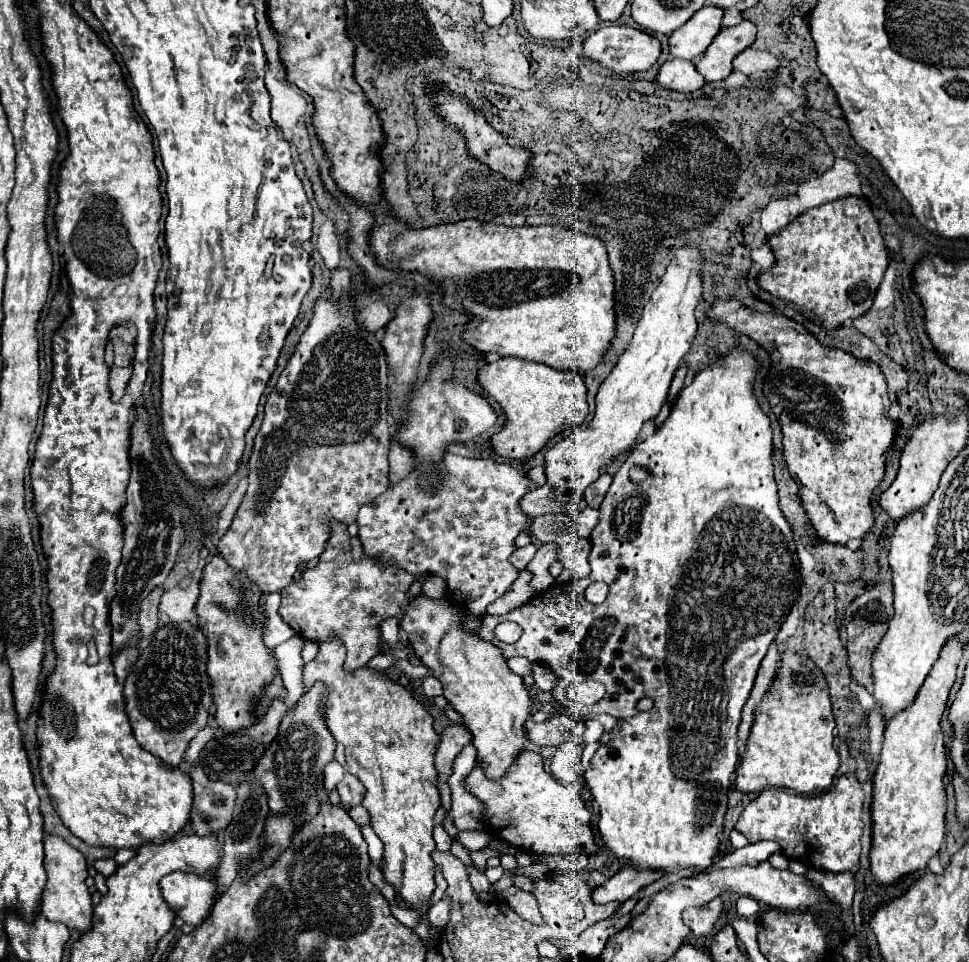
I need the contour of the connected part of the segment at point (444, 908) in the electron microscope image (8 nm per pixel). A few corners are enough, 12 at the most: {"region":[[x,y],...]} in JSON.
{"region":[[440,899],[428,911],[432,929],[442,931],[448,923],[448,899]]}

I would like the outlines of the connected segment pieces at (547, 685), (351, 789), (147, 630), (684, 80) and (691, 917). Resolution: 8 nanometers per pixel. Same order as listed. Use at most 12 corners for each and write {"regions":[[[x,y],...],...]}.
{"regions":[[[534,663],[534,681],[552,691],[558,677],[548,667]],[[344,775],[336,789],[342,805],[360,805],[366,793],[354,775]],[[156,587],[140,611],[142,637],[158,629],[158,603],[164,589]],[[672,59],[656,81],[676,91],[698,91],[706,83],[696,65]],[[716,897],[702,907],[689,907],[683,922],[704,937],[712,933],[722,913]]]}

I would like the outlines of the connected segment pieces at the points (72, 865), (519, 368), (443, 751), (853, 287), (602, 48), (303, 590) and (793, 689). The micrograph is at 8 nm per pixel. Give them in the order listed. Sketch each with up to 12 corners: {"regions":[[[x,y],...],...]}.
{"regions":[[[44,837],[40,913],[70,929],[92,927],[84,855]],[[504,357],[478,383],[506,415],[498,457],[534,457],[588,415],[568,369]],[[450,725],[436,745],[436,771],[442,797],[444,829],[456,839],[450,815],[452,763],[472,741],[466,727]],[[870,203],[768,237],[760,289],[826,331],[870,309],[888,251]],[[604,25],[584,53],[614,73],[648,71],[662,47],[654,35]],[[330,521],[318,565],[280,591],[280,617],[342,639],[344,669],[380,653],[414,577],[370,561]],[[786,649],[754,709],[734,787],[828,789],[828,685]]]}

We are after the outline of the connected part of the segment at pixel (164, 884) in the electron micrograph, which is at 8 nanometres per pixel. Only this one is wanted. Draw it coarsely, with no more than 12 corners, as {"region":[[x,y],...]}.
{"region":[[196,873],[160,881],[170,909],[190,925],[212,911],[216,885]]}

